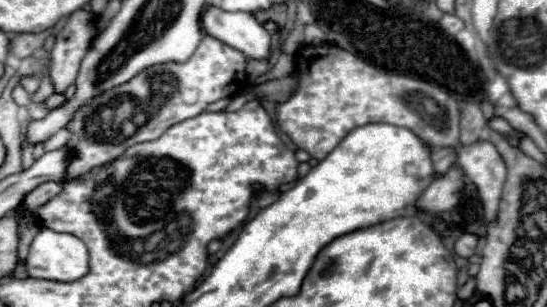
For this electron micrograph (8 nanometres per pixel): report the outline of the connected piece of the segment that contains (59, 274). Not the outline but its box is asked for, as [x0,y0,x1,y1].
[27,227,89,281]

